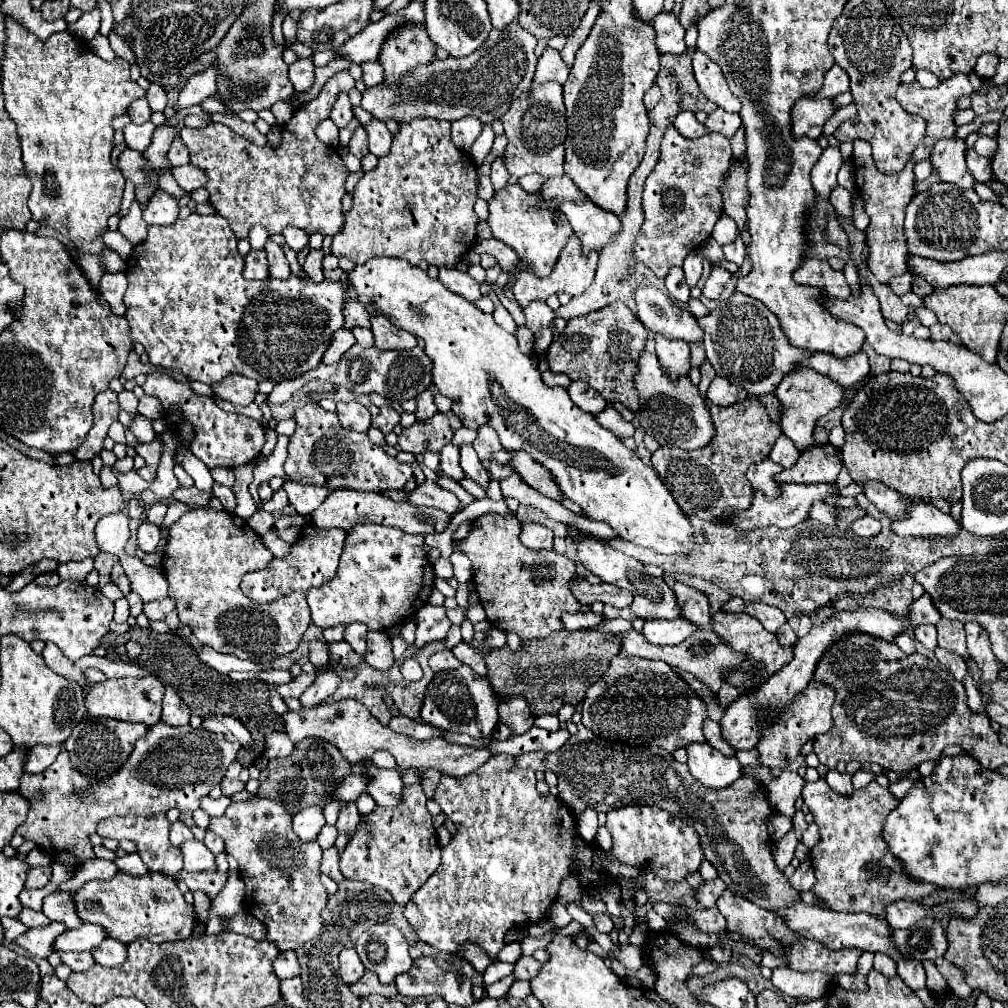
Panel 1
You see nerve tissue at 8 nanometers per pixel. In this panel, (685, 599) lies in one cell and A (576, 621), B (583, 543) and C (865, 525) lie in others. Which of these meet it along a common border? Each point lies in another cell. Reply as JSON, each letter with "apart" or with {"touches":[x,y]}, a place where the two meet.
{"A":"apart","B":{"touches":[676,601]},"C":"apart"}

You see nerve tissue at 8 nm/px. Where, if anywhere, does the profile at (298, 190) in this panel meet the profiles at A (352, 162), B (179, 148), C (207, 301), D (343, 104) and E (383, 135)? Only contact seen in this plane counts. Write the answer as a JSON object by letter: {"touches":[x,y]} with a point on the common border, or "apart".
{"A":{"touches":[342,160]},"B":{"touches":[185,145]},"C":{"touches":[228,225]},"D":{"touches":[335,100]},"E":"apart"}

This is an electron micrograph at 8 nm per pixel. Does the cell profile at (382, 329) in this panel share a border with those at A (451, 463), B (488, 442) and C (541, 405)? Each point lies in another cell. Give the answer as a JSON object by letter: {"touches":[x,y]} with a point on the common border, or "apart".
{"A":"apart","B":"apart","C":{"touches":[393,322]}}

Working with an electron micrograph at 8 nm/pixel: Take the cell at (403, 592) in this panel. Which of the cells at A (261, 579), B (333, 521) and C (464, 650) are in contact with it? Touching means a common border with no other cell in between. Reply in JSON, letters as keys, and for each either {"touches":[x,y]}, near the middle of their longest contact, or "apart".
{"A":{"touches":[337,566]},"B":{"touches":[388,526]},"C":"apart"}

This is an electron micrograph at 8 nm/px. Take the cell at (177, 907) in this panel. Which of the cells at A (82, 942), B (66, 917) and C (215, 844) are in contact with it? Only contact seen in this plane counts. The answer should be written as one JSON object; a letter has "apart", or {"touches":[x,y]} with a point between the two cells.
{"A":{"touches":[98,926]},"B":{"touches":[75,908]},"C":"apart"}

